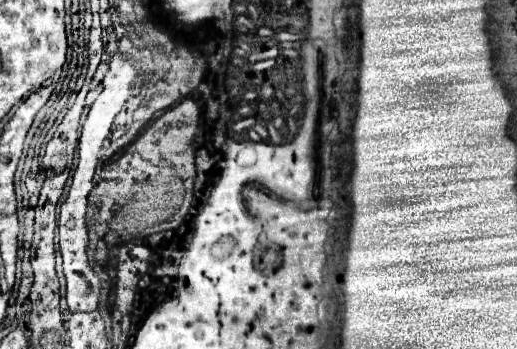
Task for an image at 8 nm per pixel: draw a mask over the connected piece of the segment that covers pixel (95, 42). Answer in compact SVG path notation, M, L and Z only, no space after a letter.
M95 16L95 22L93 22L93 28L91 28L91 38L89 38L89 76L91 76L93 70L97 68L99 58L101 58L101 52L103 52L101 26L97 24L97 16Z

